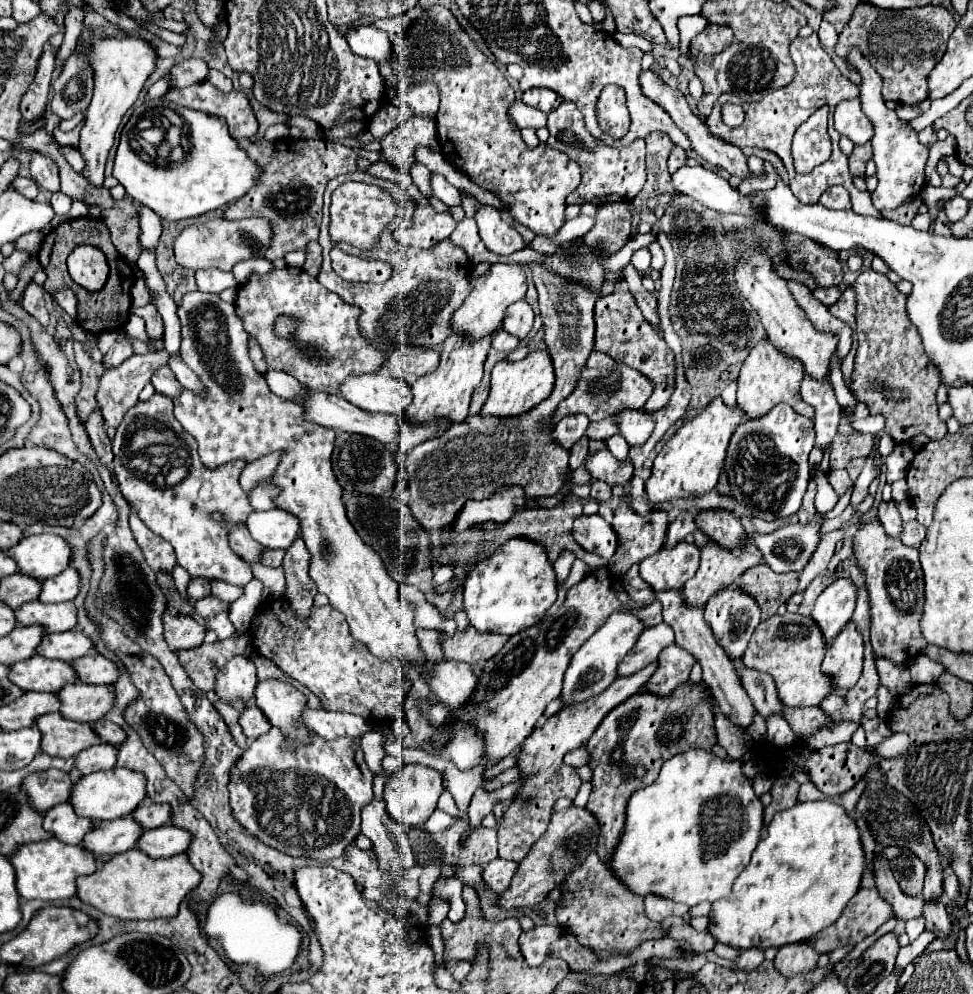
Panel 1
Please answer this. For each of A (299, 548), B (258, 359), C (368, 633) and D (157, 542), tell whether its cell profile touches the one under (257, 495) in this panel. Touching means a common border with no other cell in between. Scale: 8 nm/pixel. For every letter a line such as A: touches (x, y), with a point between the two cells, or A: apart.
A: apart
B: apart
C: touches (276, 493)
D: apart

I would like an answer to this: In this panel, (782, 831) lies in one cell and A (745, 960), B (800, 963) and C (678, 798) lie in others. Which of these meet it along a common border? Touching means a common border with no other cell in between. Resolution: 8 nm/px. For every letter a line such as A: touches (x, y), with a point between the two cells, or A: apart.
A: touches (753, 948)
B: touches (792, 943)
C: touches (740, 872)

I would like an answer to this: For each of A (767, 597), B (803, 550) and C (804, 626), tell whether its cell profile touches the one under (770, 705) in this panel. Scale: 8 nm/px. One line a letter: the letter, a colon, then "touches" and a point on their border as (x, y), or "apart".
A: apart
B: apart
C: touches (768, 674)

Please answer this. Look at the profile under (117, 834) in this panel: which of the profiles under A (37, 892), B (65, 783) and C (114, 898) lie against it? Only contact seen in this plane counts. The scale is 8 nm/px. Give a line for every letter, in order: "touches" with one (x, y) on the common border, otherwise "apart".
A: touches (89, 852)
B: apart
C: touches (121, 852)

